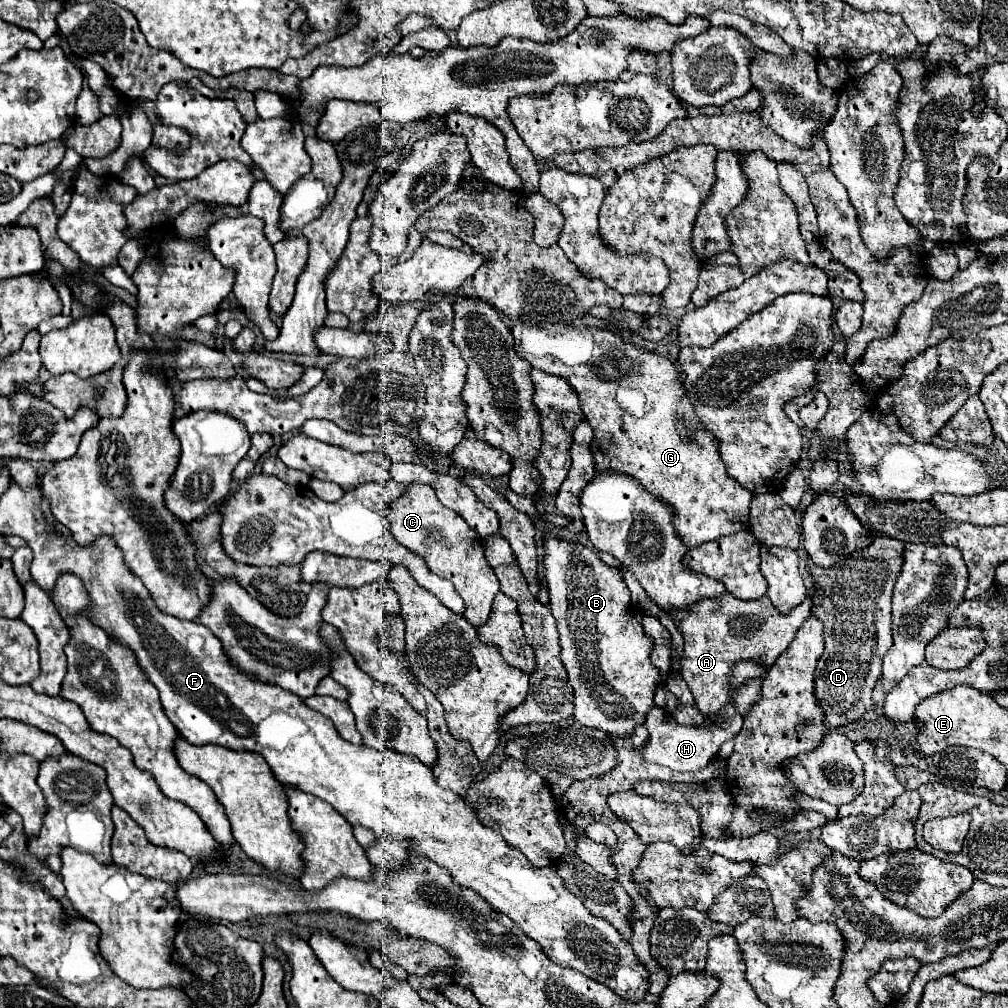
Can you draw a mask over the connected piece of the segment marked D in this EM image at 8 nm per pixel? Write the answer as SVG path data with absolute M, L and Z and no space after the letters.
M878 536L872 540L870 546L860 548L858 552L850 552L840 564L834 564L832 568L824 570L818 568L810 558L806 560L806 570L812 576L814 586L820 590L820 598L816 598L814 614L816 618L826 626L824 628L824 654L818 660L818 668L814 672L814 694L818 700L818 706L824 710L824 728L836 730L848 738L856 740L888 740L888 728L886 722L870 722L870 710L874 706L872 702L872 690L876 682L882 676L882 660L884 654L892 646L892 630L890 630L890 596L892 596L892 584L900 572L902 566L902 552L904 542L888 536Z

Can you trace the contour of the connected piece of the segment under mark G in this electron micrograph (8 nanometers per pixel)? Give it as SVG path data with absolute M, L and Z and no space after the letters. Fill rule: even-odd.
M518 322L512 326L512 334L516 352L528 360L532 368L564 378L578 394L584 420L594 430L590 452L596 462L596 472L614 470L628 474L638 480L646 492L664 500L672 508L672 524L676 534L688 550L748 528L748 506L752 494L726 474L724 462L720 460L718 442L712 434L700 428L700 420L696 420L692 404L684 396L678 372L668 358L642 350L630 342L624 342L618 334L598 328L572 328L562 324L534 326Z

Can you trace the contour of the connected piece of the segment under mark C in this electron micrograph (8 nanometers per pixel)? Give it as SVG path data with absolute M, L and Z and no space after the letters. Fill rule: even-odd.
M428 484L406 486L406 492L390 502L388 520L392 534L400 540L400 544L404 544L410 552L416 552L436 576L454 584L466 606L464 618L476 628L482 626L490 616L490 606L496 592L500 592L500 584L492 566L484 558L484 546L478 532L472 530L460 514L440 504L434 488Z

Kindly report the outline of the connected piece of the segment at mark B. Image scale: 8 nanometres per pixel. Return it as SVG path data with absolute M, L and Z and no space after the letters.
M552 534L546 536L544 548L550 610L556 618L560 634L560 660L568 672L570 686L574 688L574 718L582 726L590 726L606 734L628 736L636 728L634 724L644 724L648 710L654 706L654 690L664 682L658 668L650 662L652 640L642 632L642 616L636 616L630 602L630 590L618 568L604 564L598 550L578 542L562 542Z

